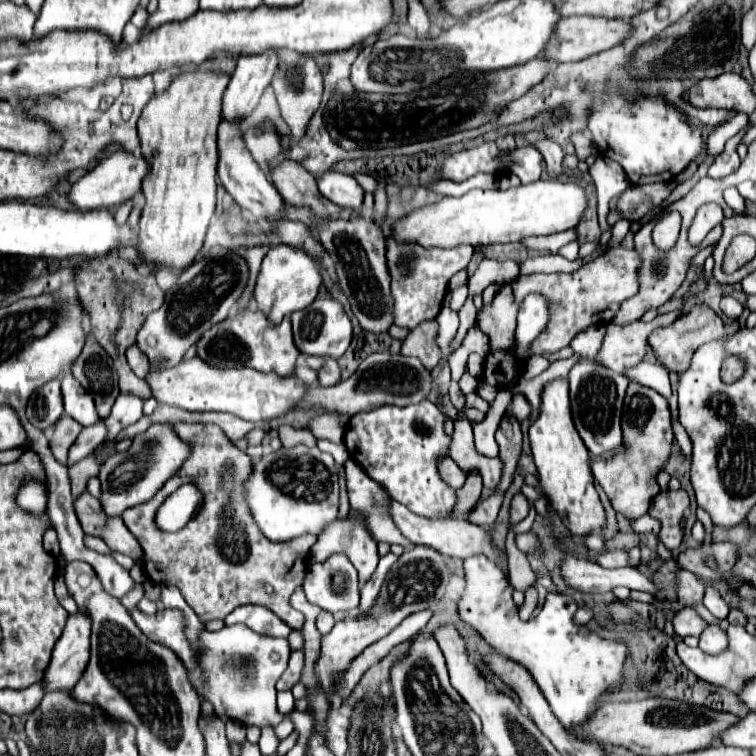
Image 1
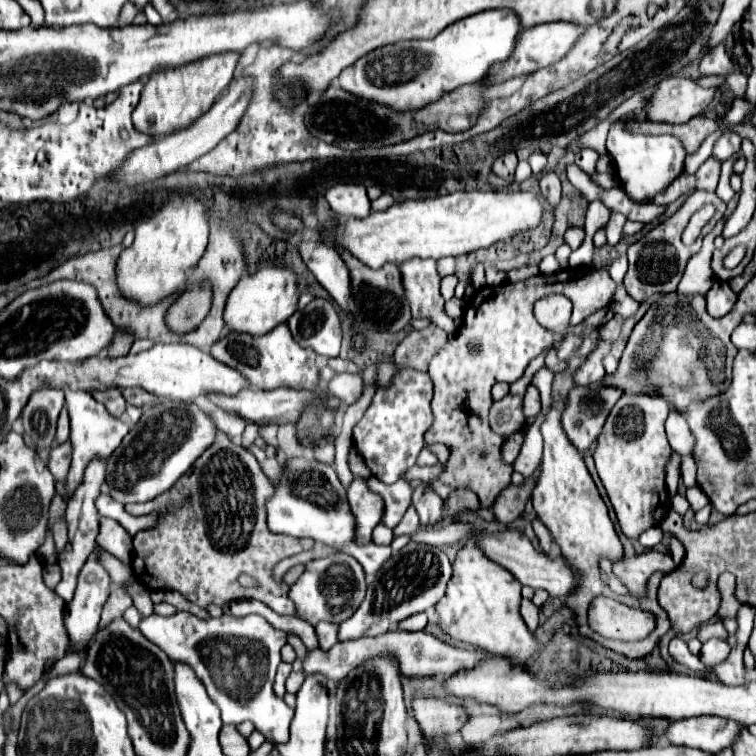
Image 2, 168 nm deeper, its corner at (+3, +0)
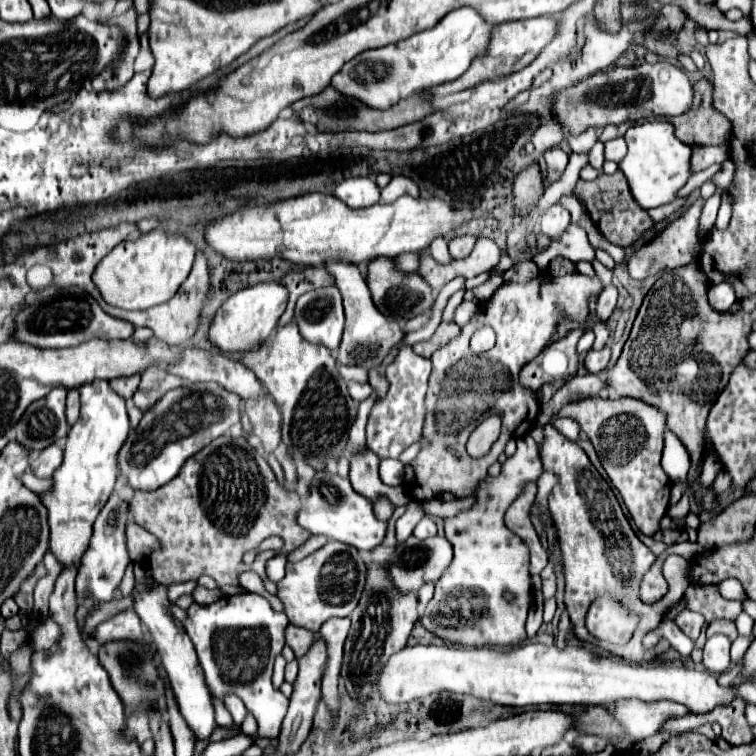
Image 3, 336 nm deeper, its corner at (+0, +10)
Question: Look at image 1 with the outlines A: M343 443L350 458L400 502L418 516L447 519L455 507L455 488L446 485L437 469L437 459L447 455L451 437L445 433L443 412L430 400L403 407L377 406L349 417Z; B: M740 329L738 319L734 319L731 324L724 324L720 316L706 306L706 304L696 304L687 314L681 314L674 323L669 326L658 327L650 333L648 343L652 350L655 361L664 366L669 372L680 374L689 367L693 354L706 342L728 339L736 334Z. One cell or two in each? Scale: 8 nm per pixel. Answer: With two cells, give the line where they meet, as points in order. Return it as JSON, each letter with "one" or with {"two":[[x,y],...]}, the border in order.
{"A":"one","B":"one"}

